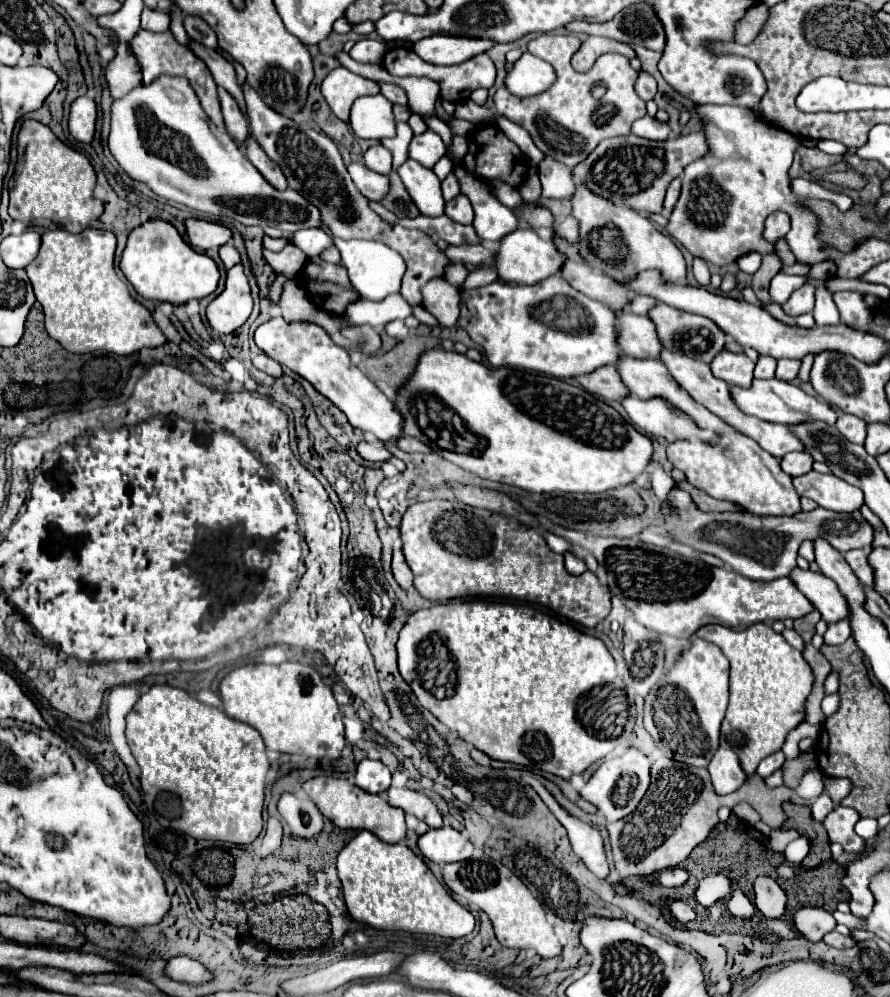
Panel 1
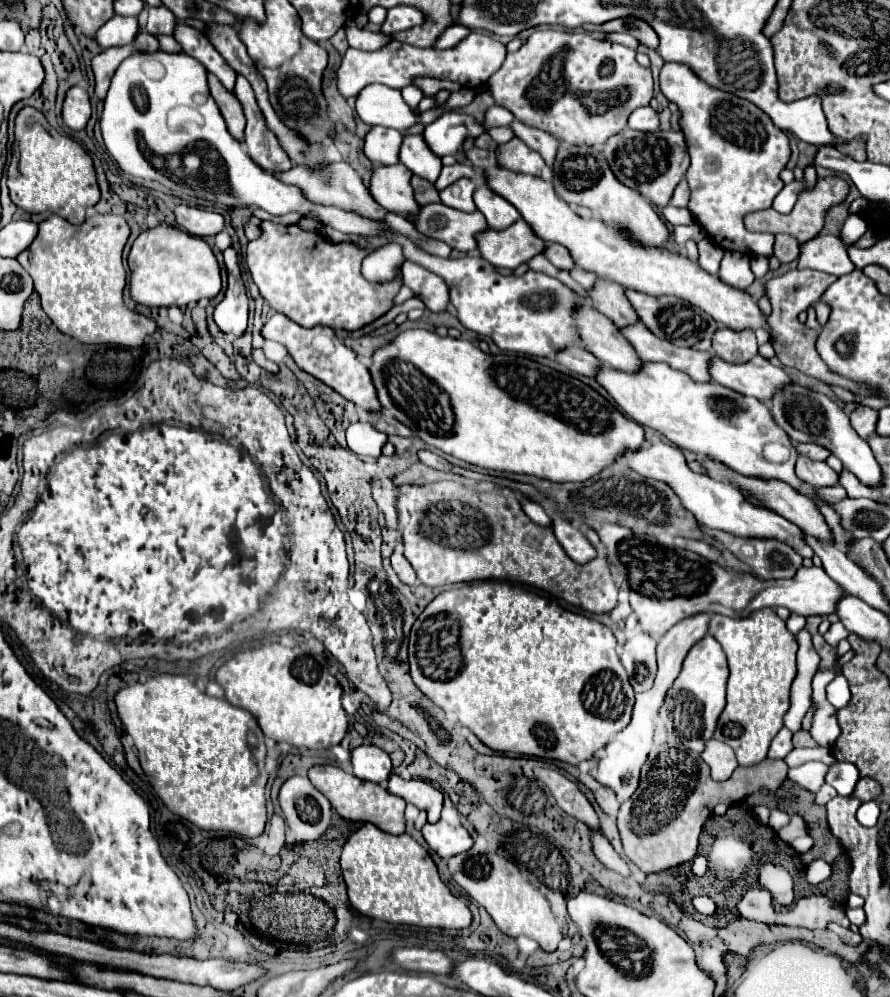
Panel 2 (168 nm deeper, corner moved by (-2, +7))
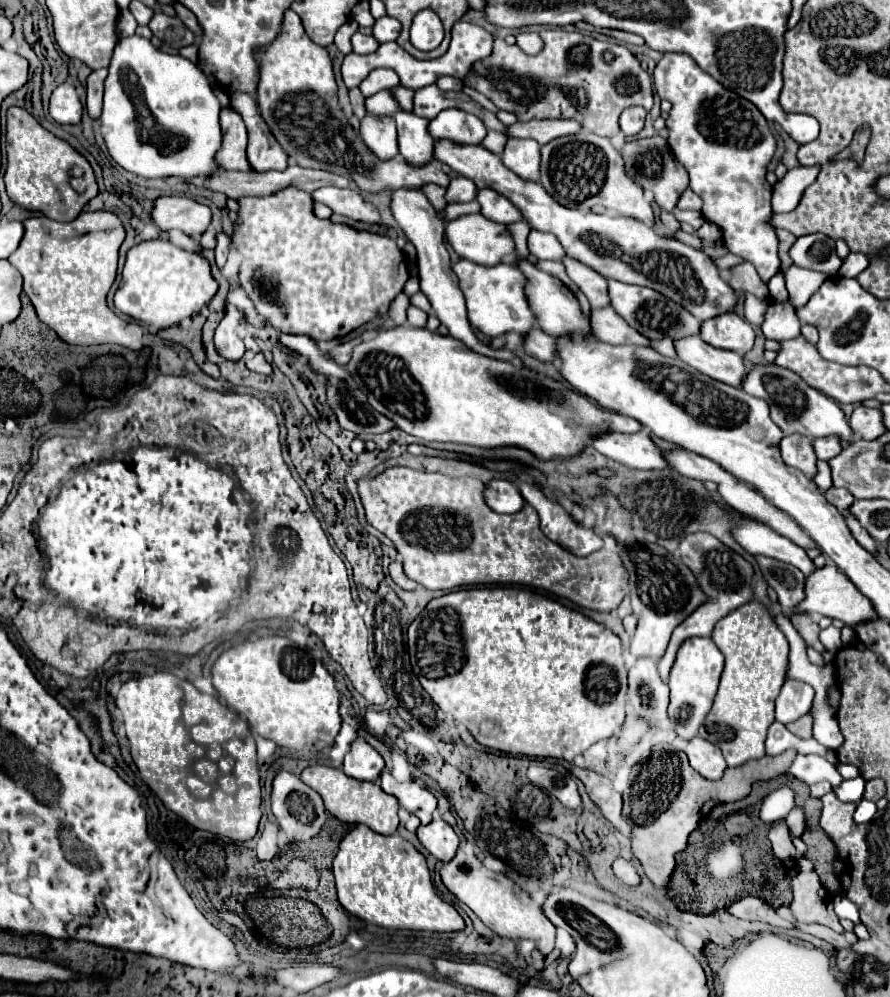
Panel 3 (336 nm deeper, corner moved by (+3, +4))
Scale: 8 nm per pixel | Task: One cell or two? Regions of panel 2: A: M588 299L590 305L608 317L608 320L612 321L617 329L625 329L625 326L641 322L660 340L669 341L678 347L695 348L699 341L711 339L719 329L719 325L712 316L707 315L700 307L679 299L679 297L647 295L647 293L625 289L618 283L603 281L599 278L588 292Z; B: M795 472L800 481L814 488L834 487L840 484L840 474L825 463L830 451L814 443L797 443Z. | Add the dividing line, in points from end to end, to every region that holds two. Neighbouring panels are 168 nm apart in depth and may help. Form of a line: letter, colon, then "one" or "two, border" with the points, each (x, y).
A: two, border (627, 289), (625, 294), (640, 321)
B: two, border (798, 455), (802, 454), (812, 460), (824, 462)

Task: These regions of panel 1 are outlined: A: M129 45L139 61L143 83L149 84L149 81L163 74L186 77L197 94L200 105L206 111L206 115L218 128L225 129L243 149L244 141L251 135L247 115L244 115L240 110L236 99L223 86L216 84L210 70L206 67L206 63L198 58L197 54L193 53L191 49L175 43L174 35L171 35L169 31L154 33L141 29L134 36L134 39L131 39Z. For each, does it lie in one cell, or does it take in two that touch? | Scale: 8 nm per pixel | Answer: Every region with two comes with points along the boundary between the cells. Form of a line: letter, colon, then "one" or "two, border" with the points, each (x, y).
A: two, border (217, 85), (216, 90), (225, 129)

